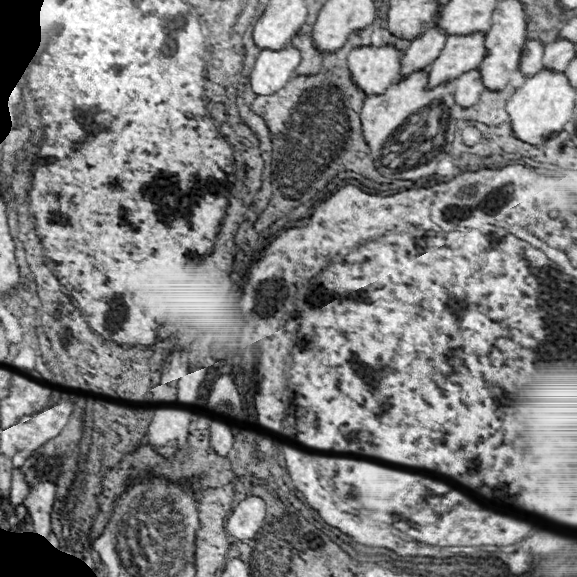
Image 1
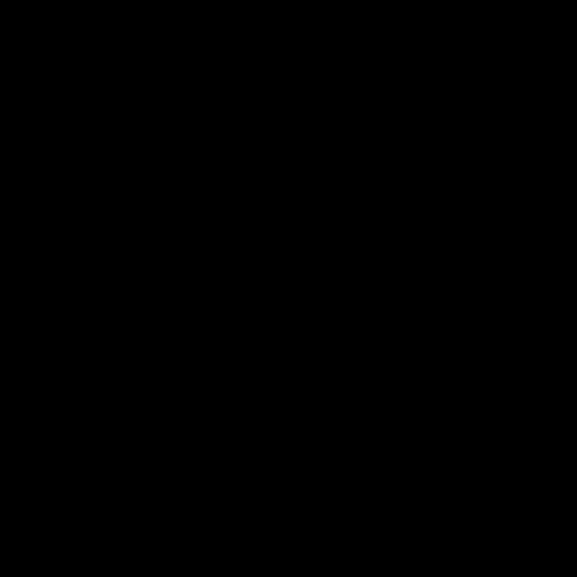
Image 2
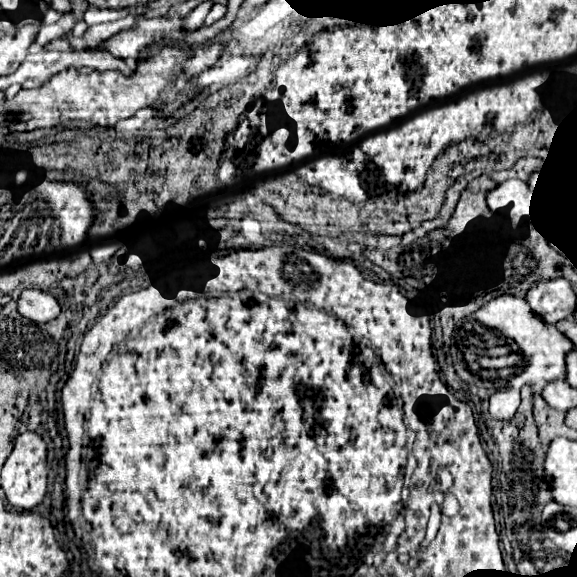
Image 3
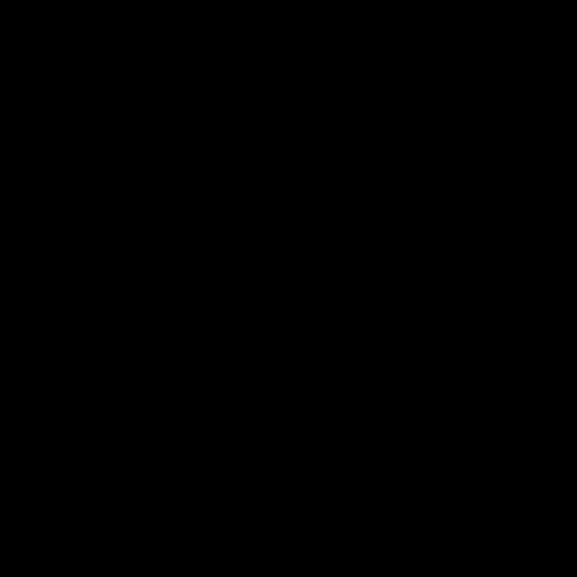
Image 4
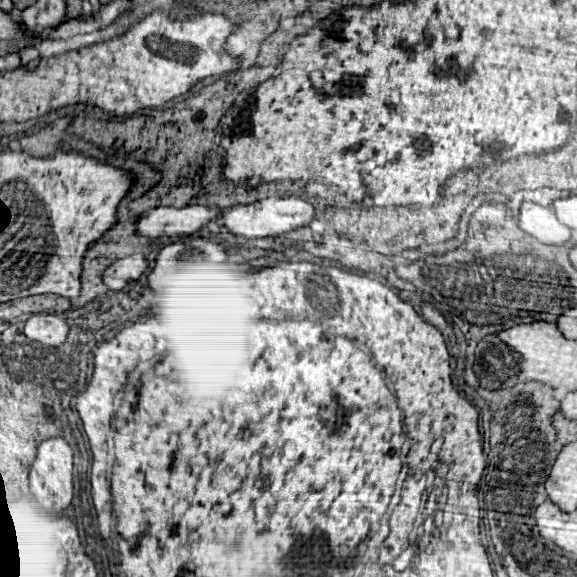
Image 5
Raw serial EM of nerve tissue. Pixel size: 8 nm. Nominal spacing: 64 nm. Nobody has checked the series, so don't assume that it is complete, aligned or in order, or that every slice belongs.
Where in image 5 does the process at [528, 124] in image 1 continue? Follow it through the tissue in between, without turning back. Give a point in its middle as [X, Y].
[576, 475]

